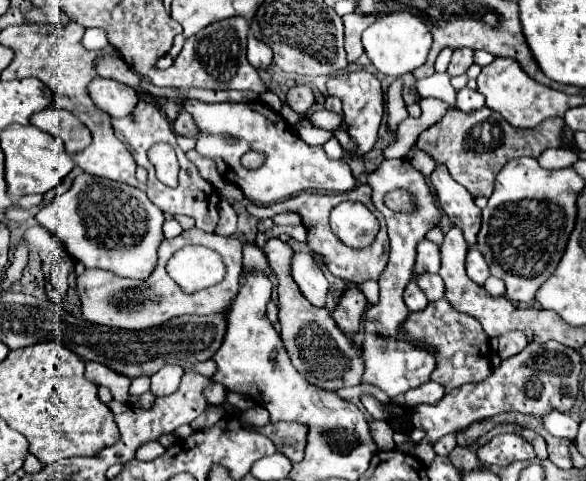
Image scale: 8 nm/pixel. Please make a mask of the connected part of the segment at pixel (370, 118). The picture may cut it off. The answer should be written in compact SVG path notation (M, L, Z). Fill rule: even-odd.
M345 71L341 75L333 75L327 79L327 91L329 95L335 95L343 101L345 123L349 125L349 135L359 145L359 155L365 155L377 141L377 131L383 117L383 109L385 109L385 99L383 99L379 79L367 71L351 71L351 73Z

